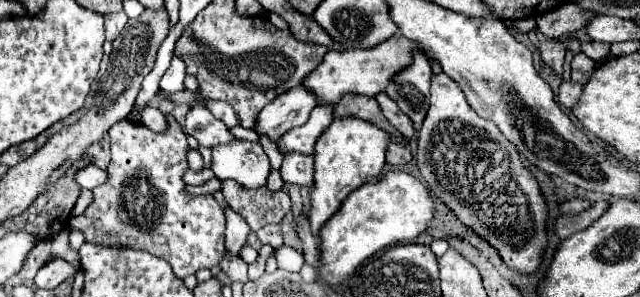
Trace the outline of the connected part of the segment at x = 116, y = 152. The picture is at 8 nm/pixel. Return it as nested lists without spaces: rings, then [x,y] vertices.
[[[174,117],[168,119],[166,133],[154,133],[142,123],[128,119],[112,125],[110,181],[94,189],[94,203],[80,217],[70,219],[70,227],[84,233],[88,243],[126,245],[144,249],[168,261],[178,279],[194,275],[198,269],[212,269],[224,253],[226,219],[212,195],[192,197],[184,191],[182,175],[188,169],[186,135]]]

